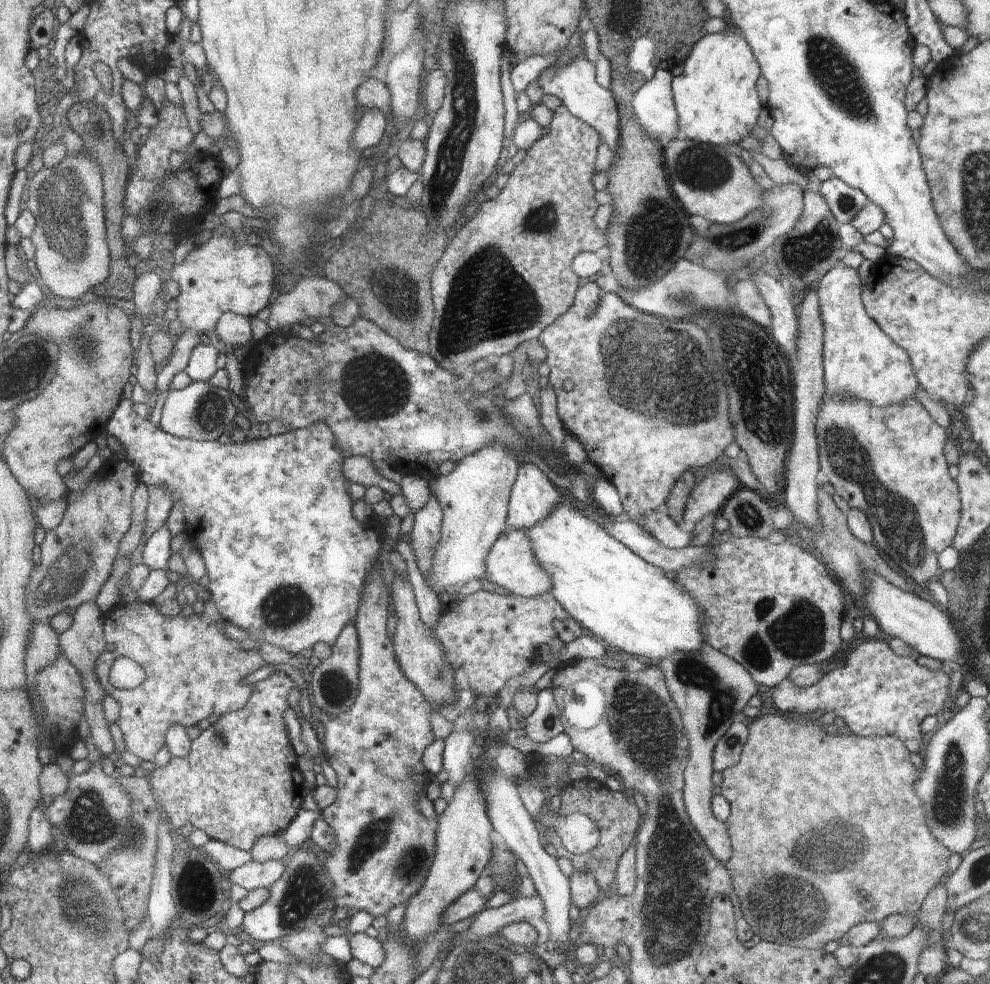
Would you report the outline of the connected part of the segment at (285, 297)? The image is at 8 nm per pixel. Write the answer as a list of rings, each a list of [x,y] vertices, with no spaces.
[[[307,277],[297,282],[291,292],[277,294],[269,306],[268,330],[290,332],[292,324],[312,316],[329,316],[333,306],[346,296],[338,283],[326,277]]]

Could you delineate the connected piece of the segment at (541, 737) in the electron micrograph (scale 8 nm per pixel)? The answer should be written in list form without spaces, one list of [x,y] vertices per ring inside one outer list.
[[[552,688],[544,689],[537,694],[537,705],[532,714],[526,718],[525,732],[527,737],[538,744],[552,740],[564,732],[562,714],[559,711]]]

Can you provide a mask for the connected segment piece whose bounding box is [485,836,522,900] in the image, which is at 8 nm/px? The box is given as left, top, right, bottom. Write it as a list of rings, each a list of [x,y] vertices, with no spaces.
[[[496,836],[492,840],[491,861],[486,869],[485,876],[492,879],[493,890],[514,891],[512,900],[518,898],[522,880],[516,869],[517,856]]]

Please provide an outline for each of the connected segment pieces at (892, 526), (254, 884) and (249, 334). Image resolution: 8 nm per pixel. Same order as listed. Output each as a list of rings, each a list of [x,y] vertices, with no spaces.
[[[834,396],[823,399],[821,404],[817,423],[817,447],[819,454],[819,470],[822,481],[827,481],[834,486],[835,493],[843,498],[849,508],[857,508],[866,514],[867,519],[871,521],[872,528],[874,529],[874,542],[881,551],[884,551],[893,564],[900,571],[904,571],[906,575],[920,586],[928,588],[928,580],[932,580],[938,574],[938,554],[948,548],[952,544],[952,538],[955,538],[955,532],[958,526],[958,518],[960,518],[960,496],[958,496],[958,486],[956,482],[950,478],[948,472],[948,464],[944,460],[944,444],[946,444],[946,432],[944,428],[940,428],[924,410],[920,402],[911,400],[908,404],[903,405],[889,405],[888,407],[880,408],[872,402],[864,399],[848,399],[846,396],[836,399]]]
[[[269,860],[263,863],[247,862],[243,867],[229,873],[228,883],[238,884],[246,890],[269,889],[282,876],[284,865],[281,861]]]
[[[227,312],[214,329],[226,346],[244,346],[251,338],[258,335],[252,328],[252,321],[244,315]]]

